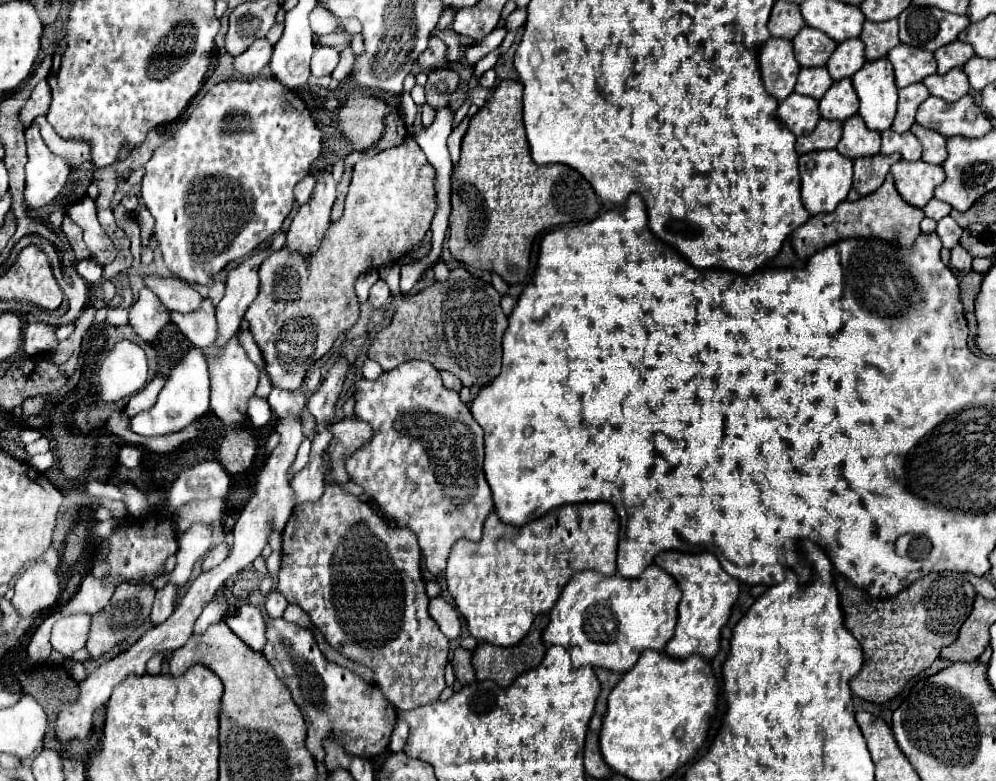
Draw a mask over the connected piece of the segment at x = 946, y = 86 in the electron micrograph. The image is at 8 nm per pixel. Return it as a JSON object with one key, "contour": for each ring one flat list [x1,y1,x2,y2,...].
{"contour":[[961,68,949,70,943,76,933,74,933,76,925,78,923,84,929,88,929,92,933,96,939,96,939,98,943,98,947,102,955,102,955,100,963,98,969,92,969,80,967,80,967,76,965,76,965,72]]}

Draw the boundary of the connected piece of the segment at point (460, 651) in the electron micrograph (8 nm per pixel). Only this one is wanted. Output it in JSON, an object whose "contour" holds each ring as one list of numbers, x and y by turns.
{"contour":[[457,648,453,652,453,668,455,668,455,676,461,684,471,684,475,682,475,672,471,666,471,652,465,648]]}

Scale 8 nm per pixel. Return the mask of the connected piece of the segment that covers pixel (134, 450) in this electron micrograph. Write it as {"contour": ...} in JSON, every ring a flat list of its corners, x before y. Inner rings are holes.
{"contour":[[125,444,119,452,119,462,127,468,137,468,139,462,141,462,141,450,137,446,129,446]]}

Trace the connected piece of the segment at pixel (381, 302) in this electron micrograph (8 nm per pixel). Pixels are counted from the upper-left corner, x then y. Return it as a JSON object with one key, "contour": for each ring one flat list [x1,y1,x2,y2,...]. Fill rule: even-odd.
{"contour":[[377,280,377,282,373,284,373,288,371,288,371,294,369,294,371,306,373,306,373,308,383,308,383,306,389,302,389,298,391,298,391,290,389,290,387,282]]}

